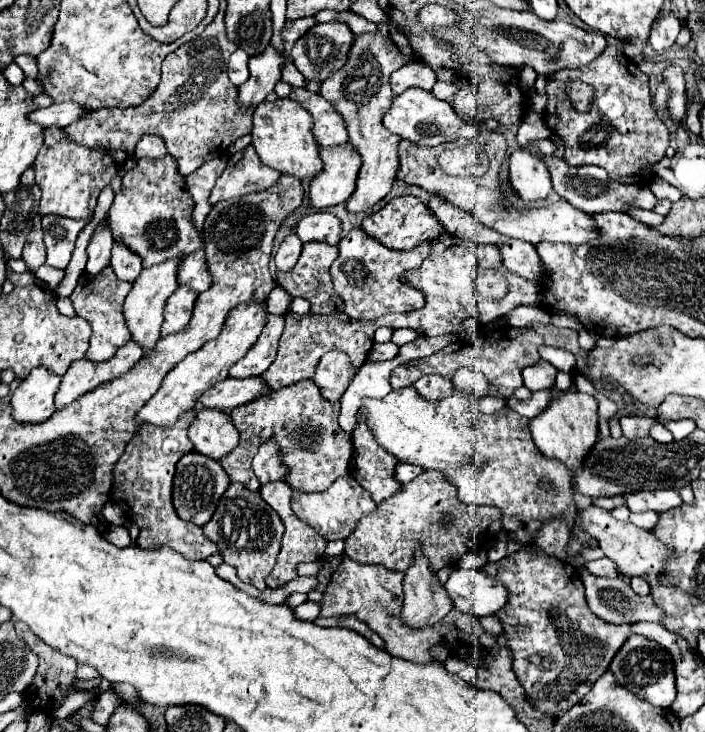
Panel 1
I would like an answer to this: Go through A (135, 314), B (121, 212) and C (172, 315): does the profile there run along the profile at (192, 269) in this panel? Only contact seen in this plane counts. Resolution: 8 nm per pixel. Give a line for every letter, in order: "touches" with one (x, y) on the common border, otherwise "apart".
A: touches (176, 273)
B: touches (191, 252)
C: touches (189, 287)

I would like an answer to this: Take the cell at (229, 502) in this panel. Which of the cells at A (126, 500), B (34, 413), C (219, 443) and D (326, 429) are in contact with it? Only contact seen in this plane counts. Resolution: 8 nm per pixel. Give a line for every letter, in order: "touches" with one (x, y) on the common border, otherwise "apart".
A: touches (209, 539)
B: apart
C: apart
D: touches (244, 486)

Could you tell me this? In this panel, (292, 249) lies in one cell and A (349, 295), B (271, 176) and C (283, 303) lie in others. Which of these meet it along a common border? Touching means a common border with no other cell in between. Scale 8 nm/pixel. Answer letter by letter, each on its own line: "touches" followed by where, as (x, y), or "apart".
A: apart
B: apart
C: apart

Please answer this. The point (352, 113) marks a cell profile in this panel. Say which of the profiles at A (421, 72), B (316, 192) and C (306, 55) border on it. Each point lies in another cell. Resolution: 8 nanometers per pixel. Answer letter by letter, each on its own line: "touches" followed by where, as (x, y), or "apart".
A: touches (395, 71)
B: touches (358, 170)
C: touches (344, 62)

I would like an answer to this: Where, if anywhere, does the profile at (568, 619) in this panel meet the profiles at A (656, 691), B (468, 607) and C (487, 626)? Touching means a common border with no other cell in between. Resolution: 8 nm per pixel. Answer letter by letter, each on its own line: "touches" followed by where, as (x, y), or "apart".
A: touches (617, 651)
B: touches (502, 583)
C: touches (500, 623)

